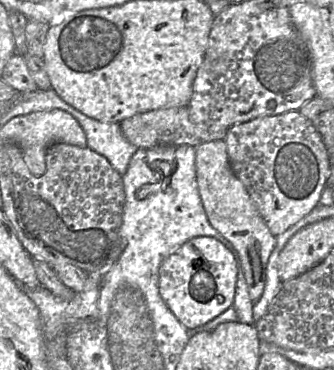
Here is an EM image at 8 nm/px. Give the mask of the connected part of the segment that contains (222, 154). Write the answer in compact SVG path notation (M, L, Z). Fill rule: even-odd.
M214 140L196 148L196 175L199 193L210 224L236 248L251 300L262 296L266 267L276 246L276 236L258 213L245 186L235 175L224 140Z

